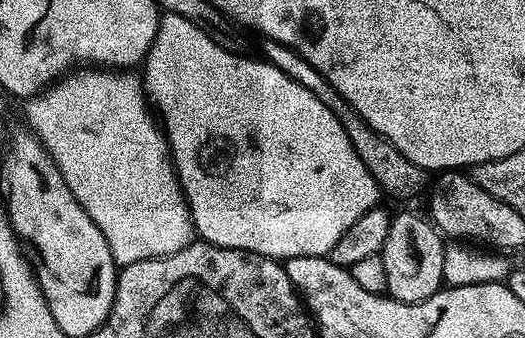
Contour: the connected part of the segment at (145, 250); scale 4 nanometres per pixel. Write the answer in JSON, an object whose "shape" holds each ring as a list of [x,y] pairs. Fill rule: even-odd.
{"shape":[[[73,71],[28,102],[32,132],[48,149],[79,207],[103,231],[113,260],[121,267],[143,259],[166,257],[195,240],[189,205],[169,156],[169,142],[151,112],[142,82],[133,75],[129,71]]]}

